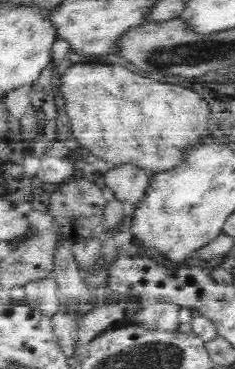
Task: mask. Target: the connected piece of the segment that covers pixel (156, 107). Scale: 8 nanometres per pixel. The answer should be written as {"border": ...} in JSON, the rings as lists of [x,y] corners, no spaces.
{"border":[[[73,63],[61,73],[58,87],[67,105],[73,138],[109,165],[135,163],[147,169],[167,169],[167,165],[175,161],[179,147],[187,143],[191,145],[191,141],[199,137],[199,123],[205,123],[205,107],[201,107],[203,101],[197,93],[189,88],[141,77],[119,63]]]}

